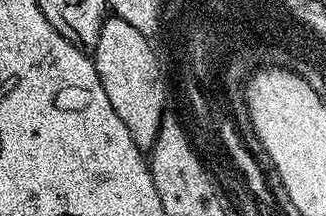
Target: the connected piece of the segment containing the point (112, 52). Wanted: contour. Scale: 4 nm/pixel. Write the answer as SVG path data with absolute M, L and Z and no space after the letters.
M110 16L100 28L100 40L92 51L100 84L104 84L104 92L108 92L112 108L116 108L116 116L124 120L128 132L132 132L132 140L136 140L143 152L149 151L154 145L154 138L162 126L162 109L166 106L166 82L162 79L162 66L150 42L151 39L136 32L132 24Z

